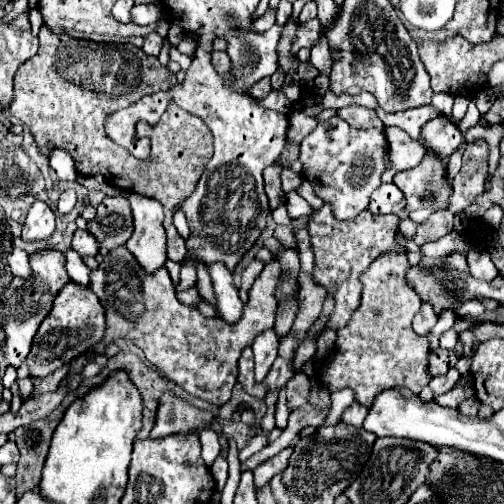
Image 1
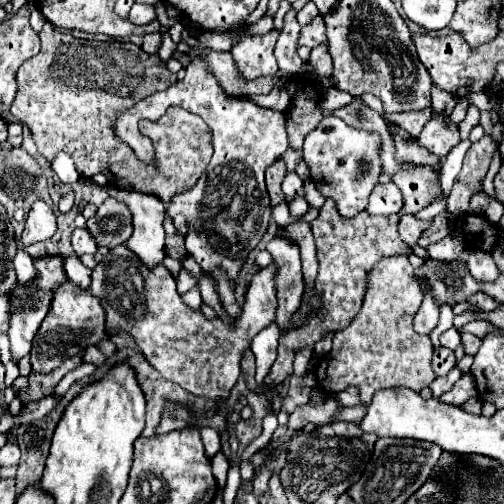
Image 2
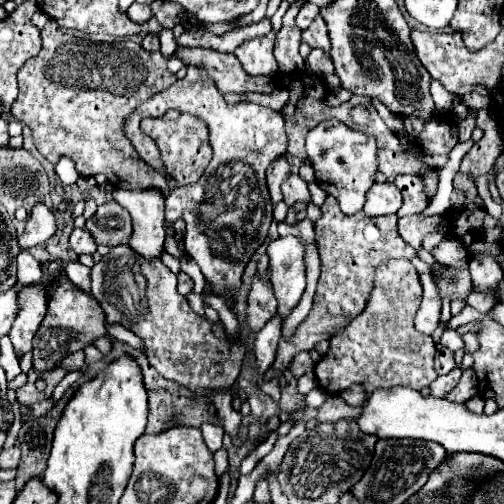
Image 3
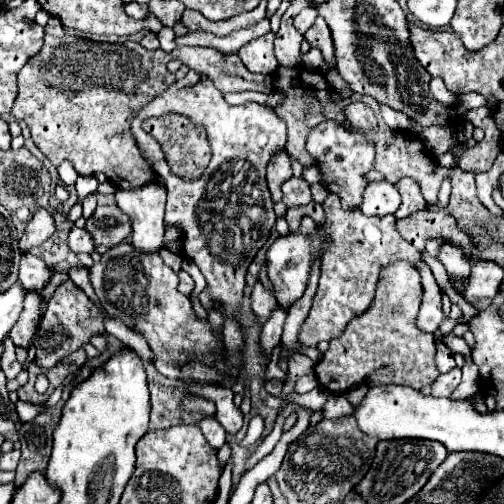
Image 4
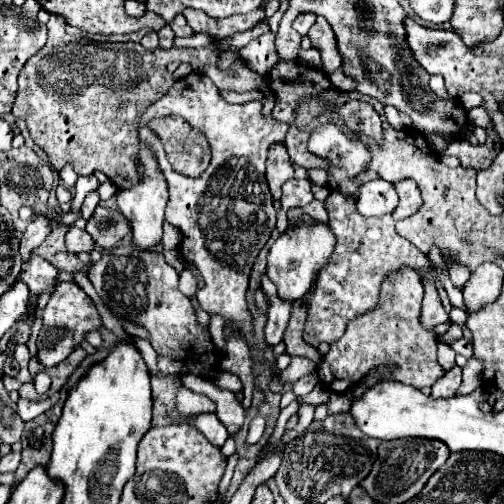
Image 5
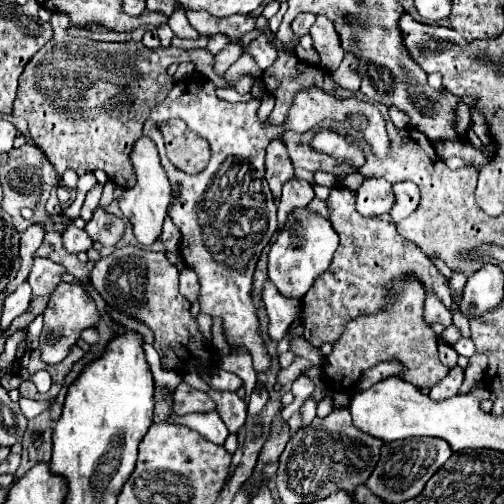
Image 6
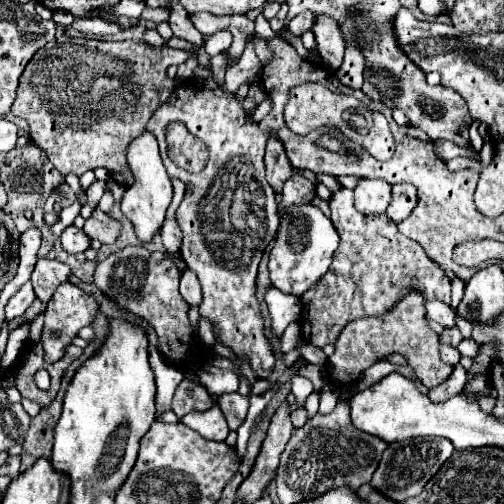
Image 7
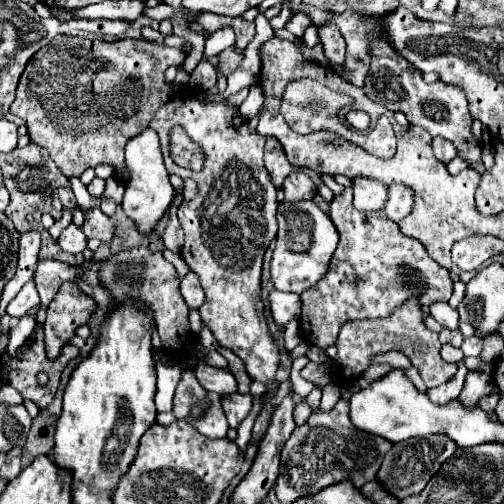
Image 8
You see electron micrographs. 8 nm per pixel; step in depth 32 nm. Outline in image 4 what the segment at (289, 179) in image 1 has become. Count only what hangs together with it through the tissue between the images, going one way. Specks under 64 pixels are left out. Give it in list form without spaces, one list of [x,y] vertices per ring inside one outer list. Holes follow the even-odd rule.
[[[290,178],[282,184],[282,202],[286,208],[290,206],[306,206],[308,202],[312,202],[312,194],[310,194],[310,184],[304,178]]]

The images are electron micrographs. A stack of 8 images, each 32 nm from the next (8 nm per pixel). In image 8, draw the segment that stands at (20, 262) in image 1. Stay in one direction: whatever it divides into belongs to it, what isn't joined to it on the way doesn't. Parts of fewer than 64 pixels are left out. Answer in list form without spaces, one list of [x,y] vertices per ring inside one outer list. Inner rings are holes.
[[[42,260],[42,262],[38,262],[38,268],[34,272],[34,280],[38,284],[38,294],[40,294],[42,304],[40,304],[40,310],[37,312],[37,323],[45,321],[48,304],[56,296],[62,282],[80,280],[80,276],[90,270],[92,262],[94,260],[84,260],[84,264],[80,264],[80,266],[70,266],[66,262],[58,262],[58,260]]]

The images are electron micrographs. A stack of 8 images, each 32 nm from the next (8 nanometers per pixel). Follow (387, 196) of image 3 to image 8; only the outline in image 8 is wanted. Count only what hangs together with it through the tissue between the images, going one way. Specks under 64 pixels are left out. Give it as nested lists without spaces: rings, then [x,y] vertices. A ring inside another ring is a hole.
[[[352,178],[352,192],[354,192],[354,206],[360,212],[372,212],[384,208],[388,186],[370,178]]]

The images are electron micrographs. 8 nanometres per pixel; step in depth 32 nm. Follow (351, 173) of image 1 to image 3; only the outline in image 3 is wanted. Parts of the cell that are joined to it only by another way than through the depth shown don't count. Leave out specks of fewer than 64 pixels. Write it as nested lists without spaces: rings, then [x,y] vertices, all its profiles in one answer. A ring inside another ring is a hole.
[[[330,118],[308,132],[306,152],[310,164],[316,170],[318,184],[326,190],[326,194],[338,198],[340,210],[344,214],[354,214],[362,210],[366,202],[364,196],[368,188],[374,184],[372,174],[376,172],[376,140],[360,130],[348,128],[346,124]]]

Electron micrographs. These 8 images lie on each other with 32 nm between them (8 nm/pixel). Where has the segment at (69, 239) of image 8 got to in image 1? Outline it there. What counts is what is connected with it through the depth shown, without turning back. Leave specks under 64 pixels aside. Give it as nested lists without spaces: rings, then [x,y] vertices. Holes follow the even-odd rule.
[[[76,230],[74,238],[72,238],[72,248],[80,254],[80,256],[96,256],[98,254],[98,242],[96,238],[88,232],[88,230]]]

